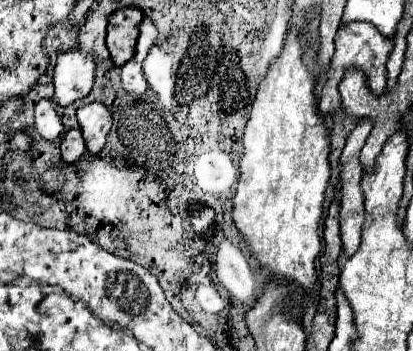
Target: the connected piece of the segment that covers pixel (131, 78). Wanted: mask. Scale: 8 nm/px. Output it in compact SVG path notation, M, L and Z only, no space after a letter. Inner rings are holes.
M144 21L140 23L140 37L136 43L134 57L122 67L122 87L130 95L144 93L144 75L142 75L142 61L144 61Z

